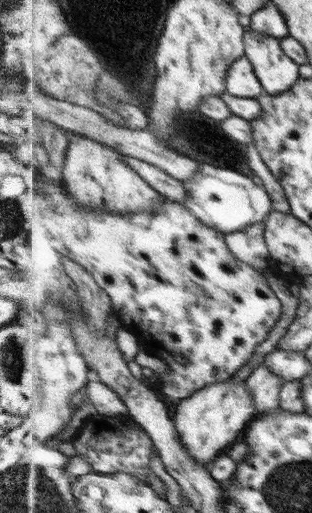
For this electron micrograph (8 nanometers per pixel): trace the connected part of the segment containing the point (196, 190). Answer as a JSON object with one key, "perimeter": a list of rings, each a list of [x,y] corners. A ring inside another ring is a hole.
{"perimeter":[[[202,164],[201,171],[185,180],[185,185],[189,192],[185,202],[187,207],[208,226],[226,234],[240,232],[262,220],[266,221],[266,216],[275,210],[272,195],[264,185],[259,186],[250,176],[232,168]]]}

